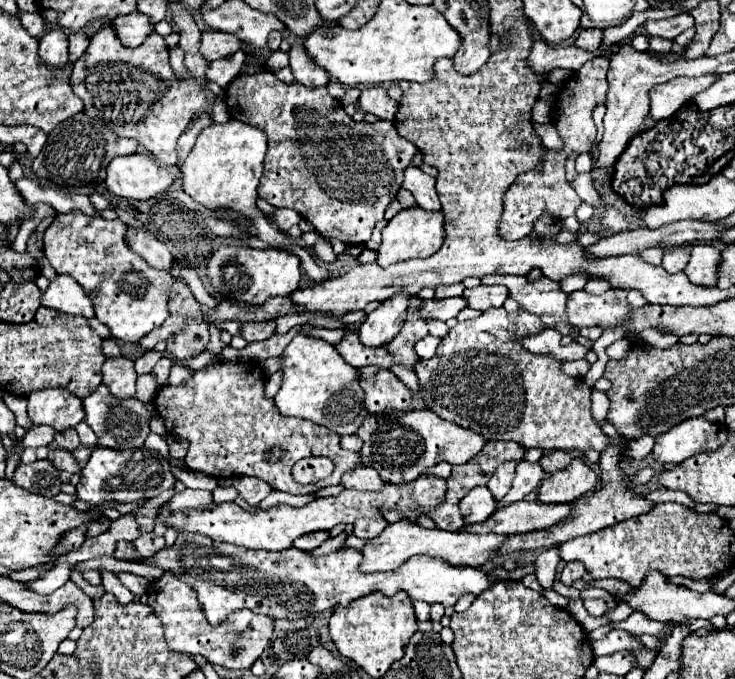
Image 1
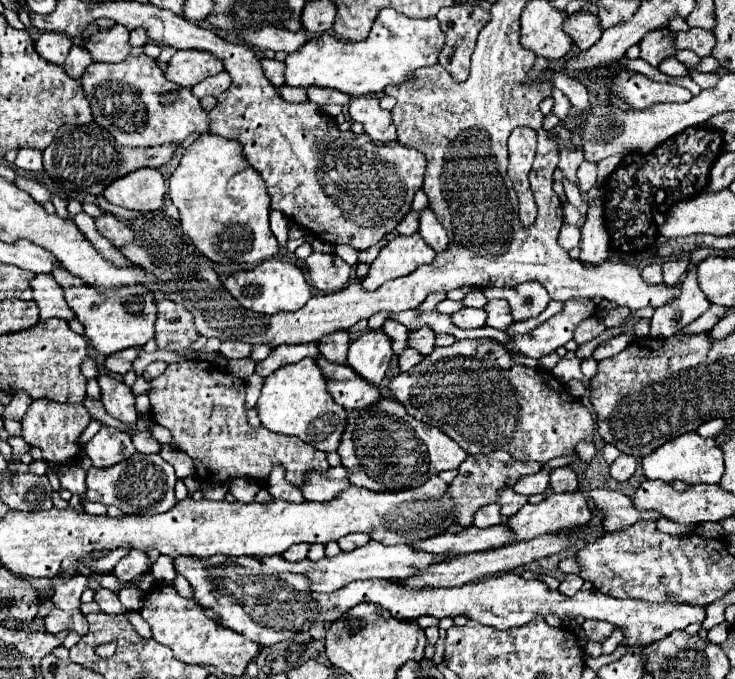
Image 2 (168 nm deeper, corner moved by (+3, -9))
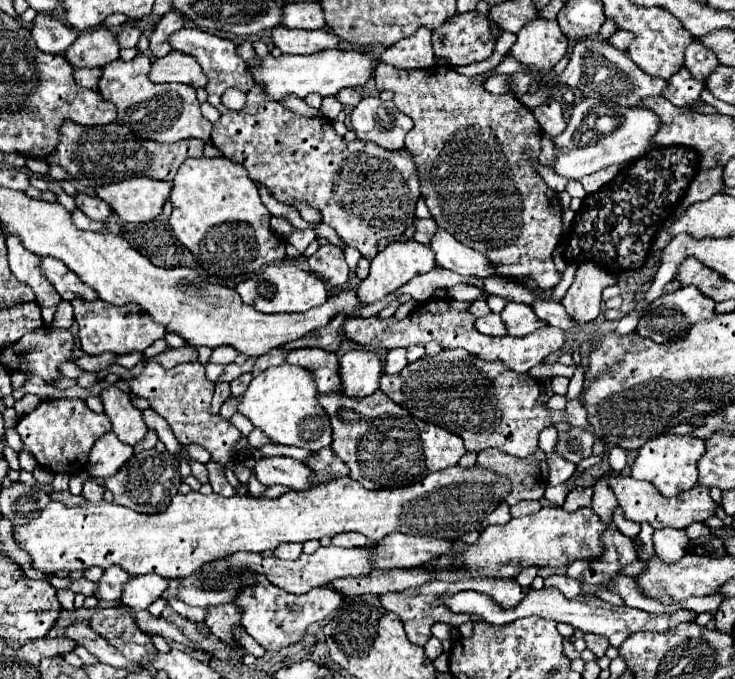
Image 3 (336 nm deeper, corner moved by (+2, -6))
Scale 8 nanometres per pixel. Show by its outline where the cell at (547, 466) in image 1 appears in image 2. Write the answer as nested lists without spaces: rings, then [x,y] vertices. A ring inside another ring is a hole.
[[[569,466],[555,468],[551,472],[551,488],[553,492],[577,492],[577,476]]]

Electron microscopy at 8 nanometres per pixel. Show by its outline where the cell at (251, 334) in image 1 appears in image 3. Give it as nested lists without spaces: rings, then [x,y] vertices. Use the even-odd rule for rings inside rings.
[[[226,345],[226,347],[218,347],[212,351],[212,361],[228,365],[236,359],[236,355],[238,355],[238,351],[234,351],[234,349],[230,349],[230,345]]]

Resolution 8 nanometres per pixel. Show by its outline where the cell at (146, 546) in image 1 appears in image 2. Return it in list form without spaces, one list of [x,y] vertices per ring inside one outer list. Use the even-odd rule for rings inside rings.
[[[129,552],[127,556],[123,556],[117,566],[113,568],[113,576],[117,578],[119,584],[127,584],[133,578],[137,578],[139,574],[143,574],[147,570],[147,556],[145,552]]]

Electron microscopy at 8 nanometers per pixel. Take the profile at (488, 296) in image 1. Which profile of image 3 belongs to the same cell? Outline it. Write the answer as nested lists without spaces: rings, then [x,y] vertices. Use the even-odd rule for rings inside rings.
[[[508,301],[500,315],[502,315],[502,321],[506,325],[508,335],[528,335],[534,329],[544,325],[544,321],[540,321],[536,317],[534,309],[530,305],[526,305],[526,303]]]

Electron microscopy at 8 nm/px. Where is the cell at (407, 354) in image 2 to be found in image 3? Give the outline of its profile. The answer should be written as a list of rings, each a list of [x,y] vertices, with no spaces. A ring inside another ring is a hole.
[[[400,347],[400,349],[392,349],[388,355],[386,355],[386,373],[388,375],[394,375],[394,373],[400,373],[408,361],[406,361],[406,349]]]

